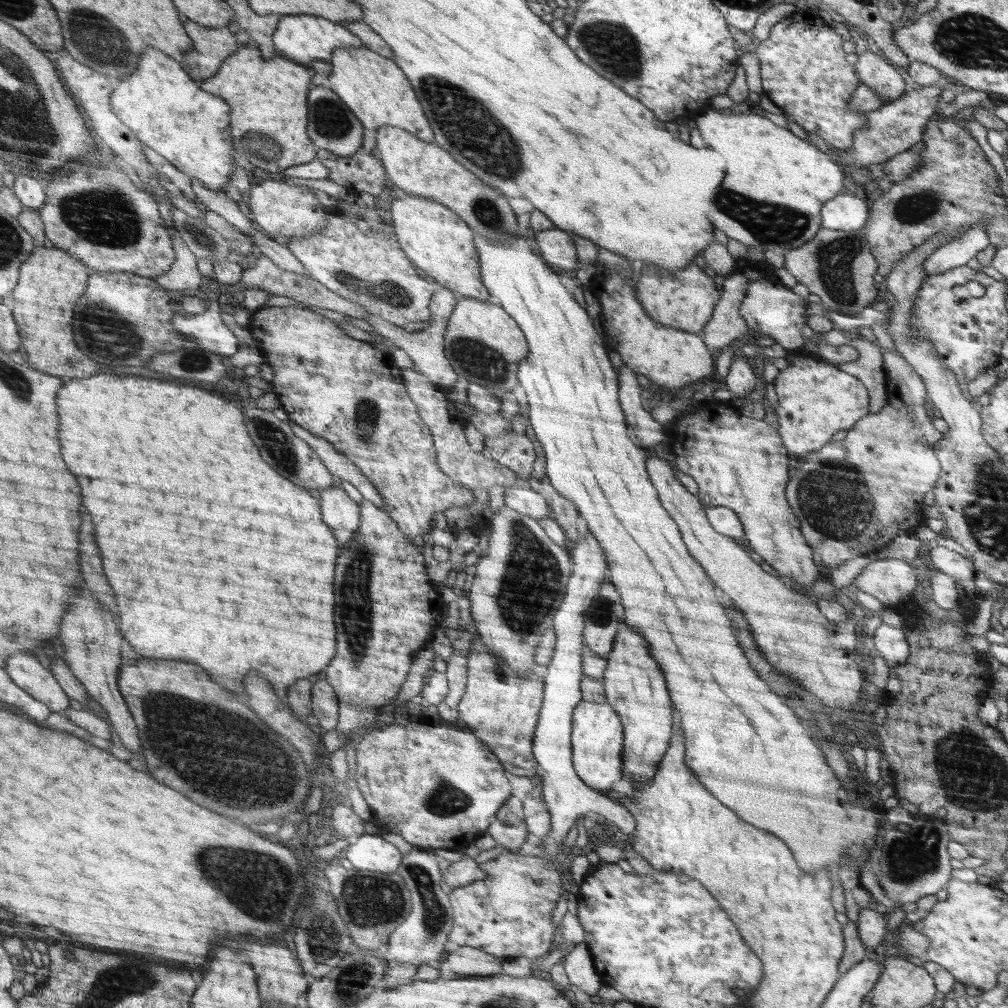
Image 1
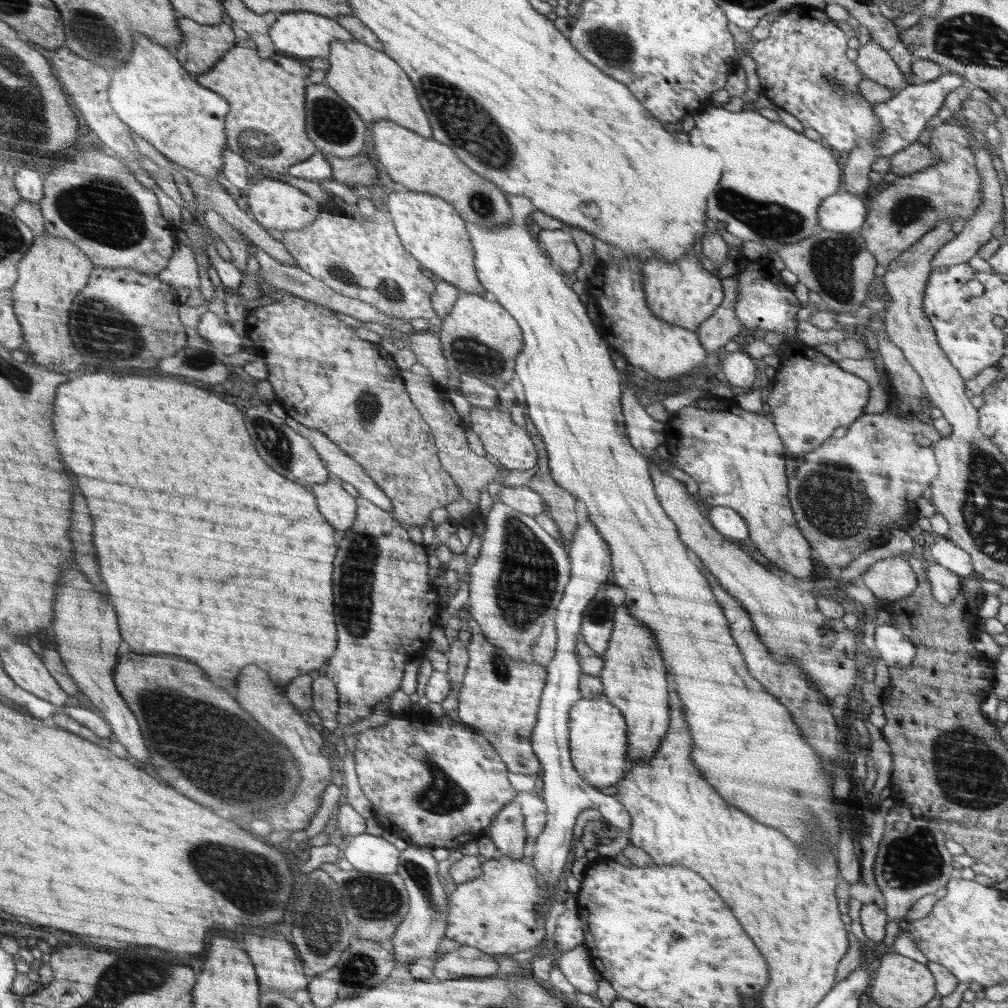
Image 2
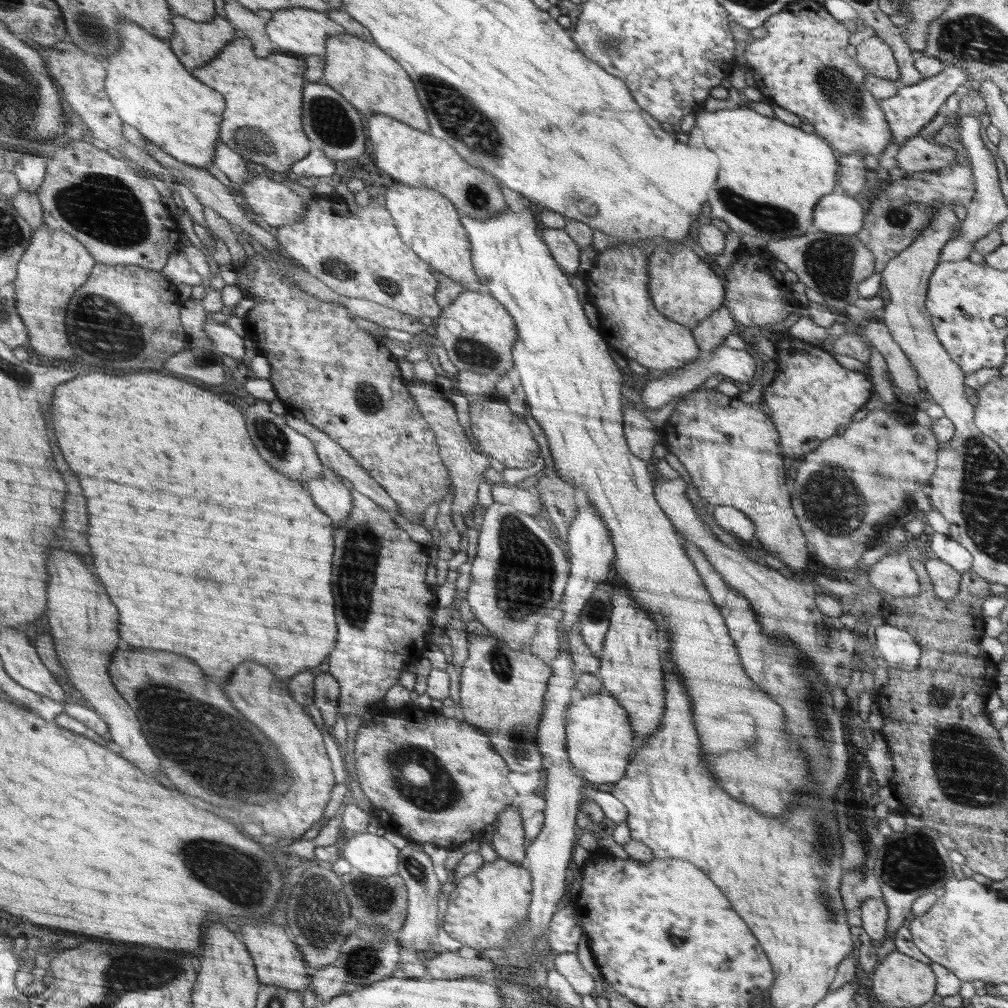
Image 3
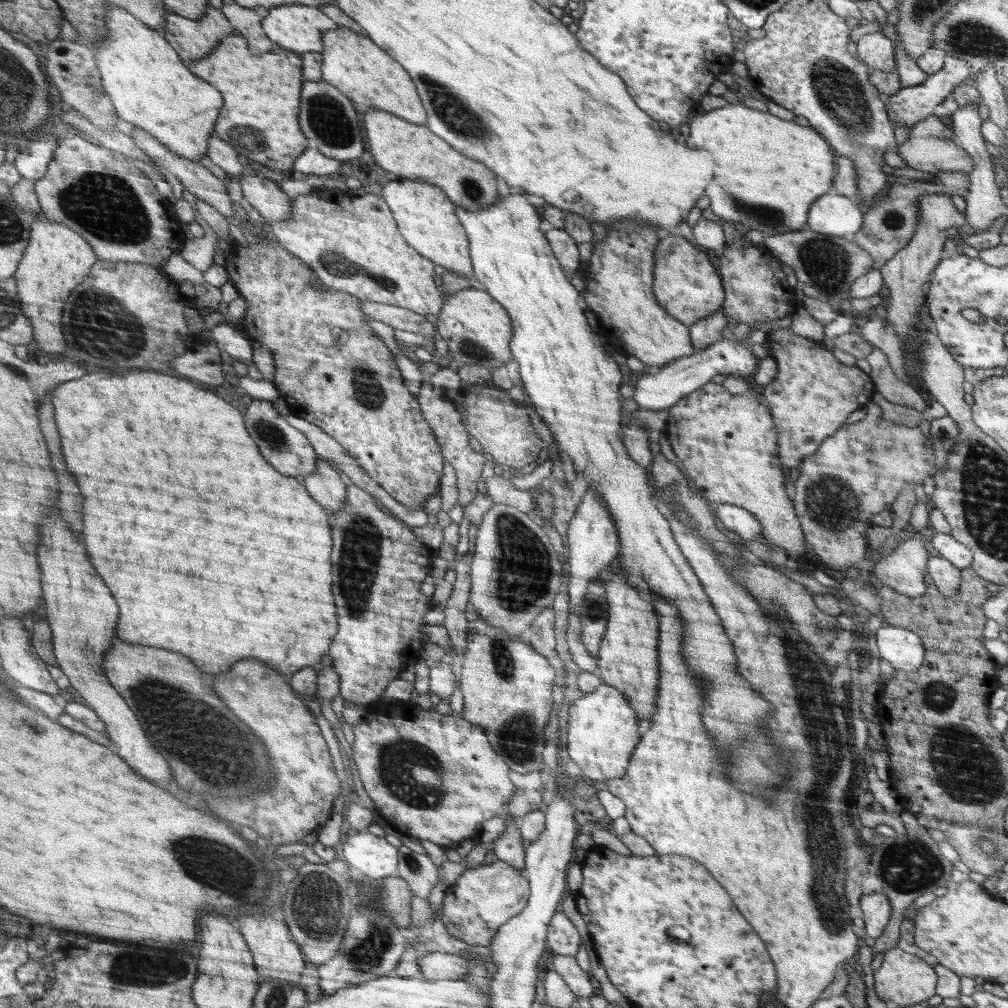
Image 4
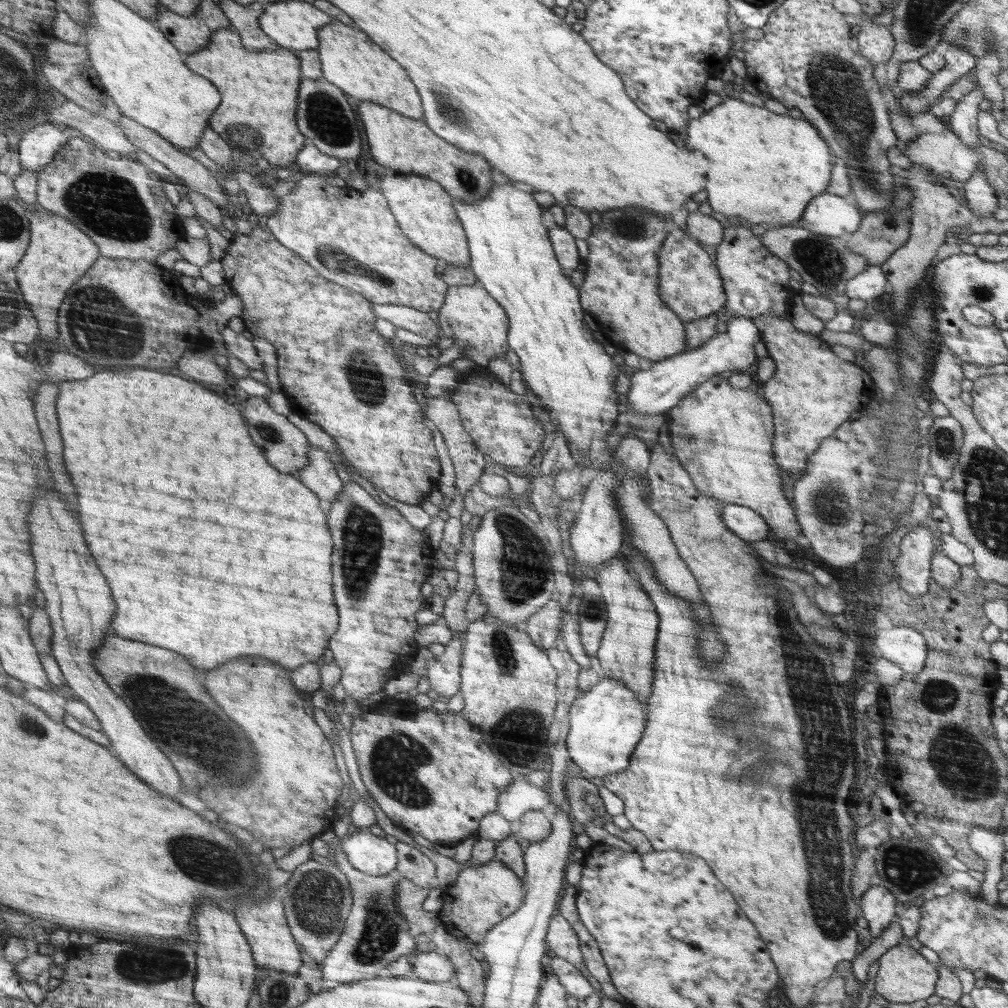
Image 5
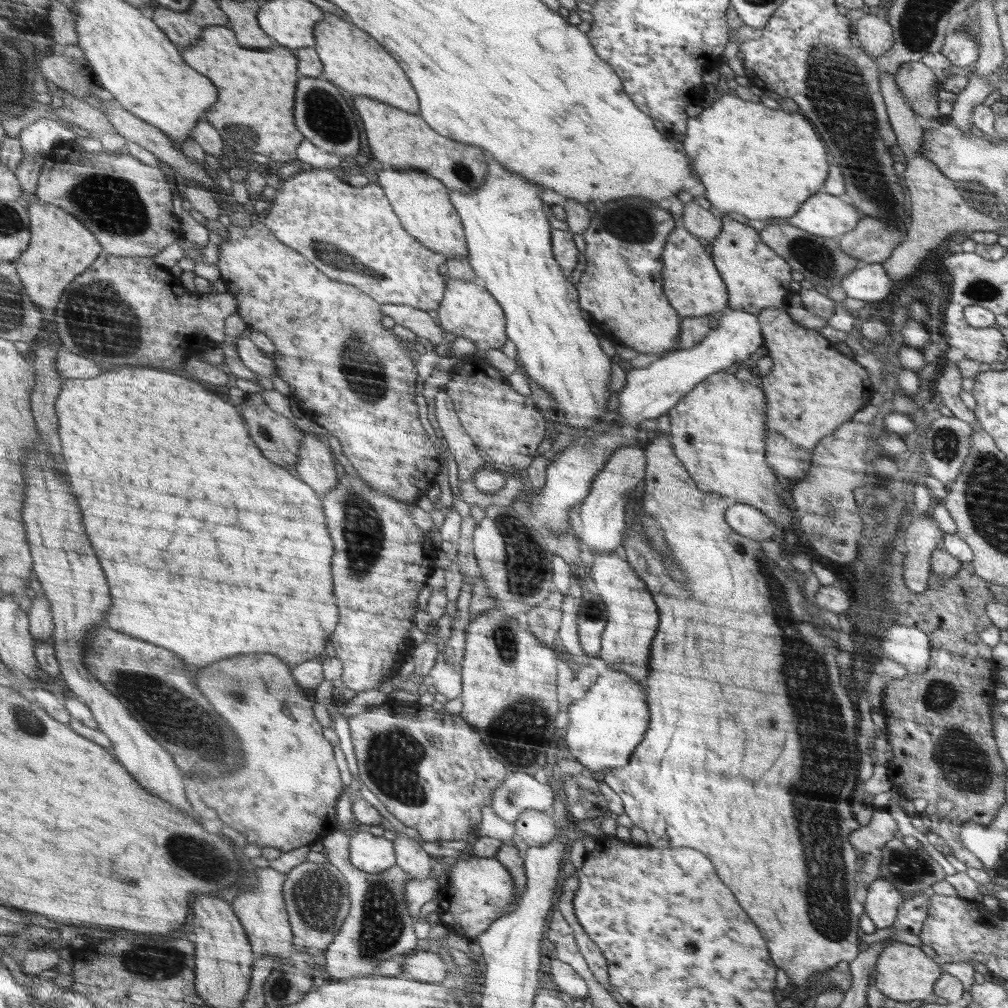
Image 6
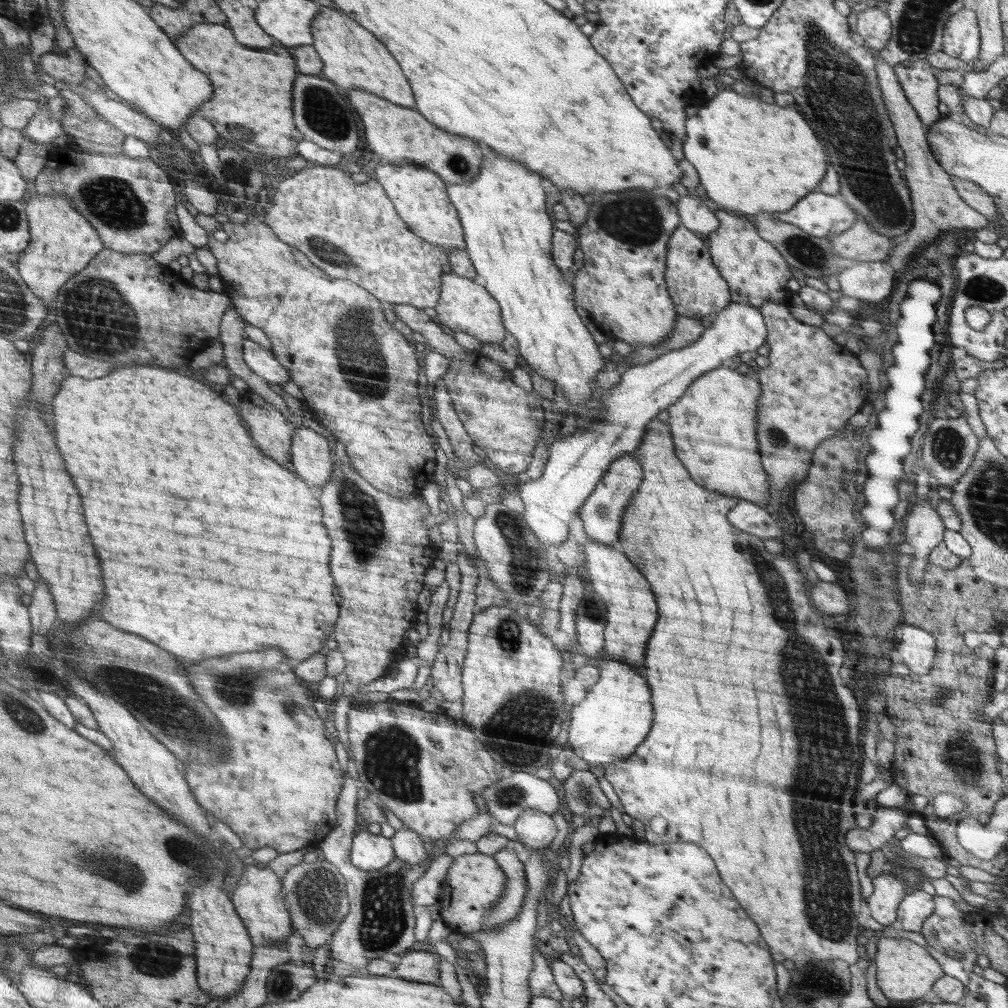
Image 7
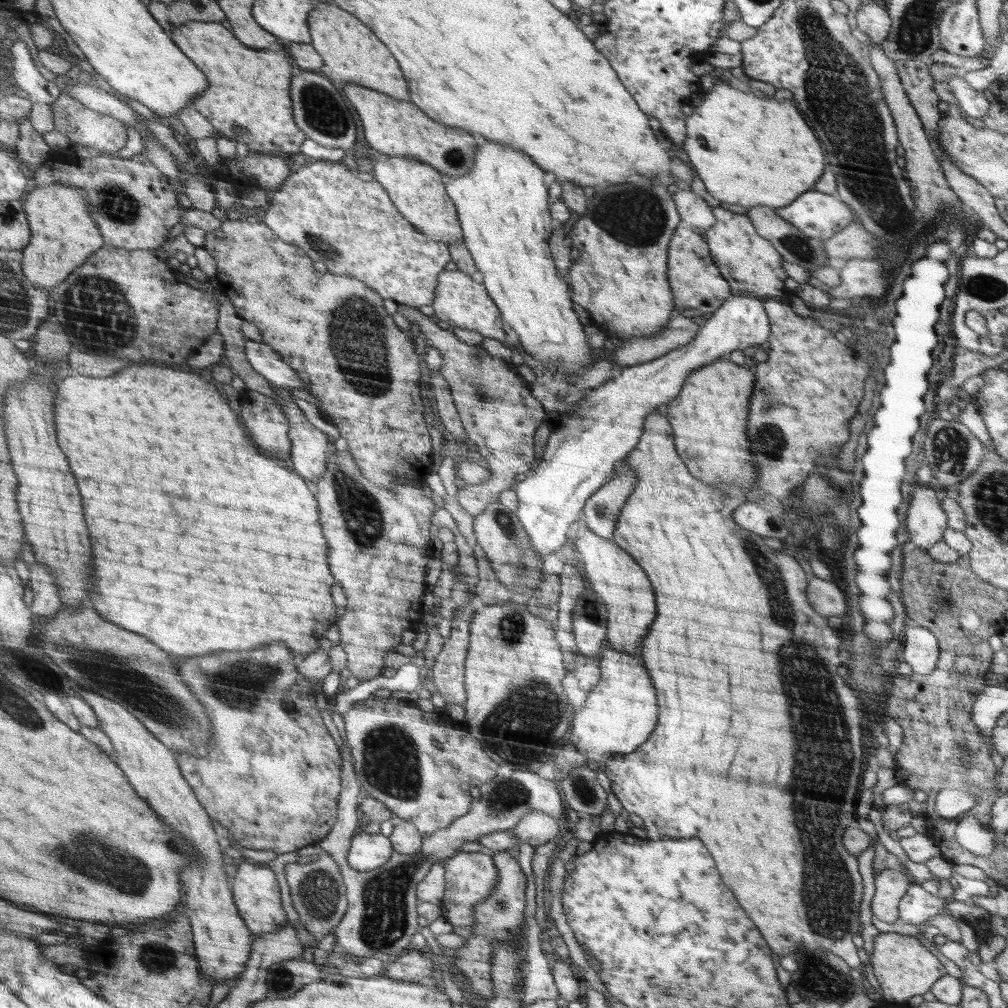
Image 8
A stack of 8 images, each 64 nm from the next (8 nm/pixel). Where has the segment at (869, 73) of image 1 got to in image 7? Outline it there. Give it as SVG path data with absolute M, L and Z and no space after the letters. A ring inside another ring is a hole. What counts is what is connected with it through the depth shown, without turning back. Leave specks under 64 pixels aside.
M877 7L866 8L857 15L857 32L865 46L878 53L891 40L892 21L888 14Z

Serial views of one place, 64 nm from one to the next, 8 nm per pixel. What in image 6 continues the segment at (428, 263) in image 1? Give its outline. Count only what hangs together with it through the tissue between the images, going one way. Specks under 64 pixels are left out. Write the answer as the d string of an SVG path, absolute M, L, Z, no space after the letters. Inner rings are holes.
M385 166L376 175L375 181L381 185L393 211L410 236L416 237L426 248L448 258L468 258L468 241L465 239L464 225L457 209L450 200L450 190L437 177L418 170L403 170Z

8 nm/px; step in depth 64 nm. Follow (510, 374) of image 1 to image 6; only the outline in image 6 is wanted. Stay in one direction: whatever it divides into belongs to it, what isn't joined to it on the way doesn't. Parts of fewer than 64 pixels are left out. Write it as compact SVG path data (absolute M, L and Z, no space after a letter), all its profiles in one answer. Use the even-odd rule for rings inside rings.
M447 278L449 284L447 284L447 290L445 291L444 298L441 300L441 306L437 308L438 322L441 327L445 329L445 333L450 332L456 337L467 338L468 341L472 341L476 345L476 352L474 354L478 364L485 363L486 351L490 349L501 350L506 344L506 332L504 328L507 327L507 318L504 318L505 314L502 314L500 308L501 303L488 291L486 287L480 288L476 286L476 283L466 282L465 280L456 280L454 278Z

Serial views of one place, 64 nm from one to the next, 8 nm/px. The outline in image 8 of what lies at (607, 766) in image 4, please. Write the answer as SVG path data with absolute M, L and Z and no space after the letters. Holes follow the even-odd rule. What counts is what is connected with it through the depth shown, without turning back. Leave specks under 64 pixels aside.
M604 647L600 667L601 682L587 692L587 698L582 707L573 713L567 742L572 743L587 759L603 763L615 754L634 752L648 740L658 722L658 706L656 706L656 692L652 686L652 679L640 655L632 656Z

